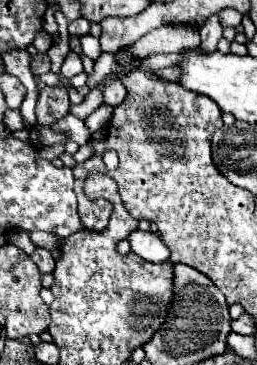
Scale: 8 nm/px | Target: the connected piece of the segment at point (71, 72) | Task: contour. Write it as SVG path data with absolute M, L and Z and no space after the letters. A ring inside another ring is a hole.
M69 51L67 53L67 57L65 57L65 61L63 61L63 67L61 67L61 73L63 73L63 77L75 77L75 75L79 75L83 71L83 65L81 65L81 59L79 59L79 55L77 53L73 53L73 51Z

